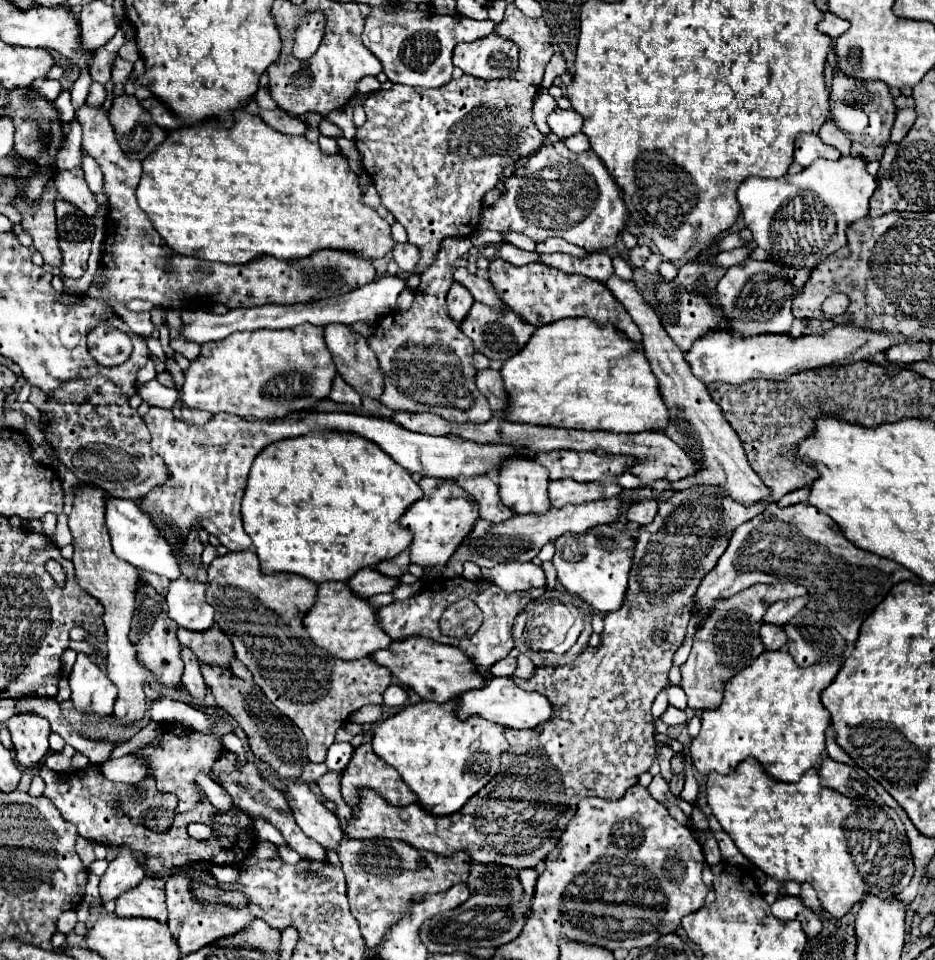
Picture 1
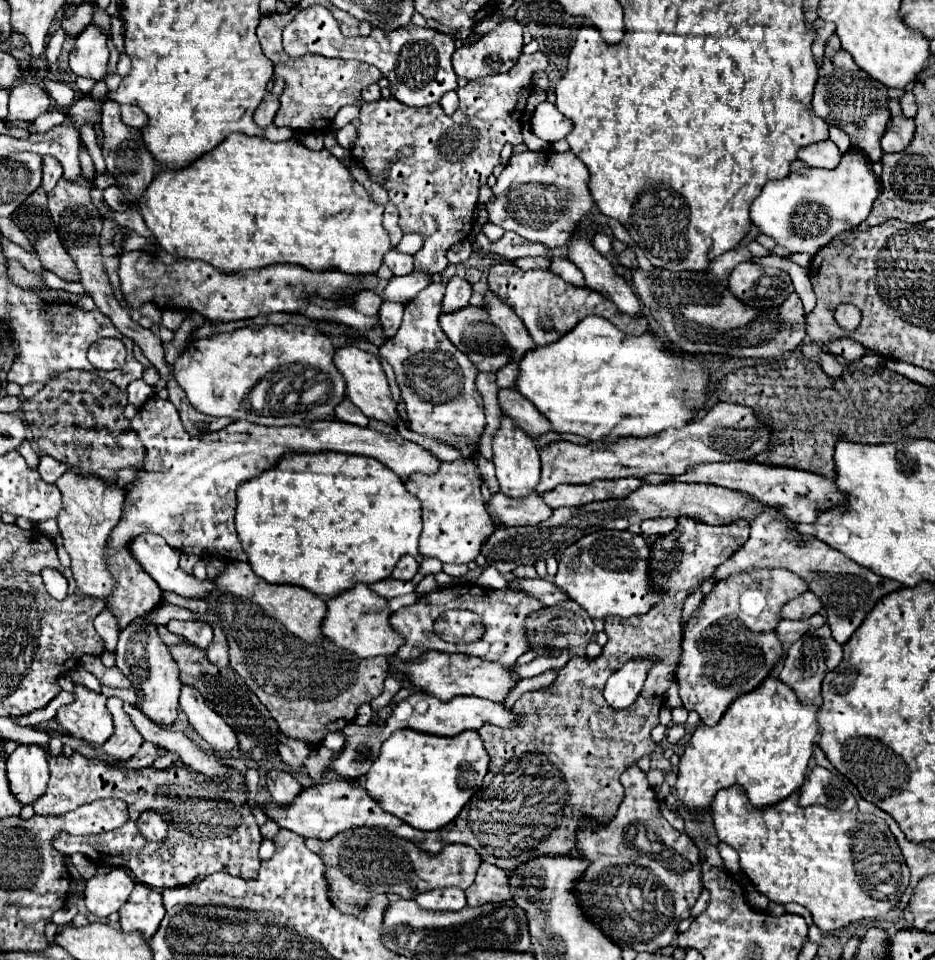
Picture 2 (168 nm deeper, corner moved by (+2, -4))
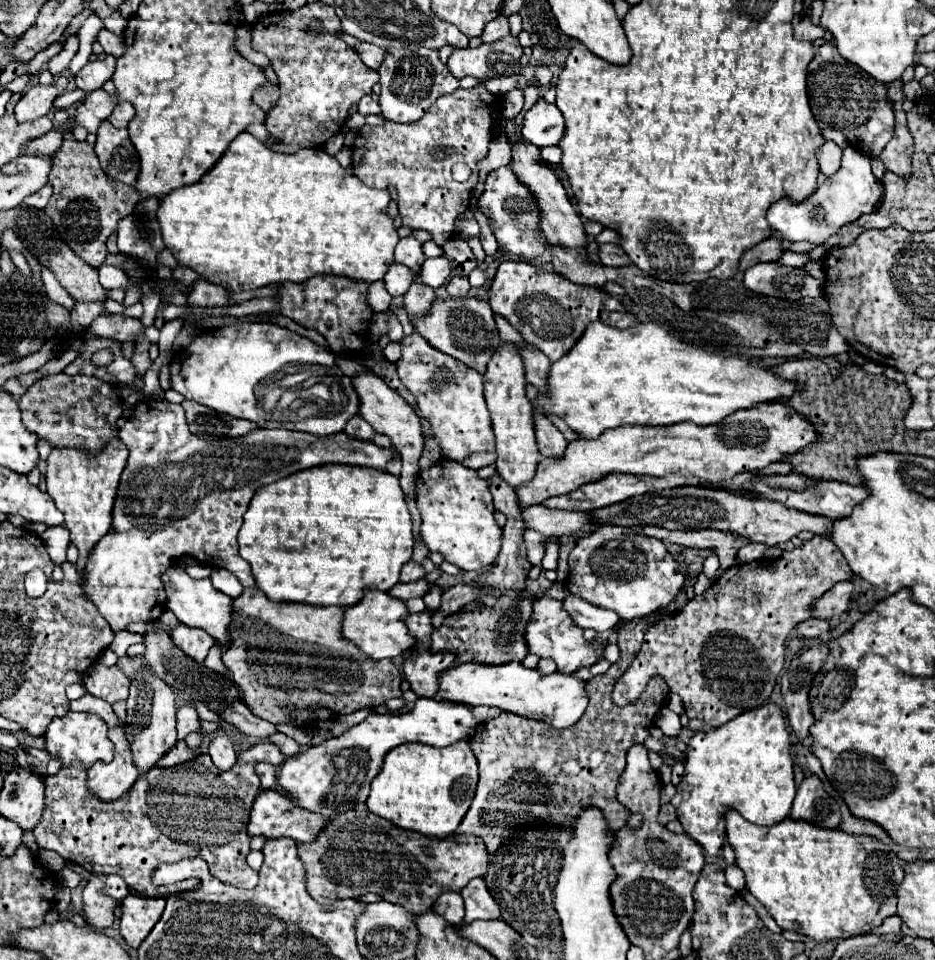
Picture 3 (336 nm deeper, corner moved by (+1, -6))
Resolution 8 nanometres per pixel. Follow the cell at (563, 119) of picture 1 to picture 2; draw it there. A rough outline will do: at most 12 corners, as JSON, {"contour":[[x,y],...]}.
{"contour":[[542,102],[530,118],[538,138],[566,138],[572,124],[554,104]]}

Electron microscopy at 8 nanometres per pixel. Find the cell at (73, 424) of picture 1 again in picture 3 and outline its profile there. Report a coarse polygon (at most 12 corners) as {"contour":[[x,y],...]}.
{"contour":[[63,372],[21,396],[53,448],[101,454],[119,432],[113,384]]}

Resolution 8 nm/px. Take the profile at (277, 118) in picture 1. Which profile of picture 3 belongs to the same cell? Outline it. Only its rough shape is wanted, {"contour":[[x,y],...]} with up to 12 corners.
{"contour":[[267,82],[253,100],[263,112],[279,100],[279,86]]}

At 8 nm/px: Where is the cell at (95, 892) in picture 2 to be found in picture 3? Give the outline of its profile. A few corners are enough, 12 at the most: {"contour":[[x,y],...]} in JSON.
{"contour":[[91,874],[83,888],[87,924],[113,924],[119,900],[105,894],[105,876]]}

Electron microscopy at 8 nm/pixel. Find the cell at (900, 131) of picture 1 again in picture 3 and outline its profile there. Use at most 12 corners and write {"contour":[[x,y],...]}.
{"contour":[[901,102],[895,112],[893,138],[881,152],[887,170],[909,176],[913,138]]}

